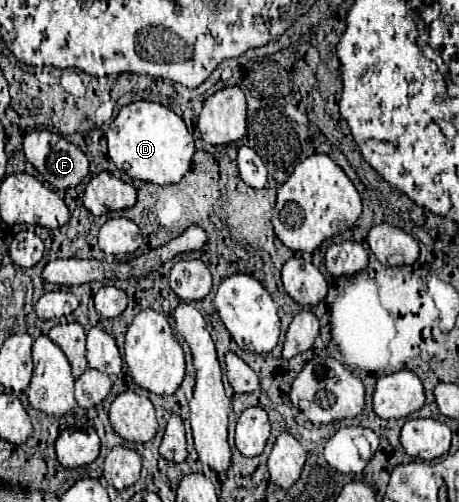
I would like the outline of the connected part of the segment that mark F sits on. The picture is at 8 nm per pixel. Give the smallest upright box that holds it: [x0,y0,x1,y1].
[23,131,89,189]

